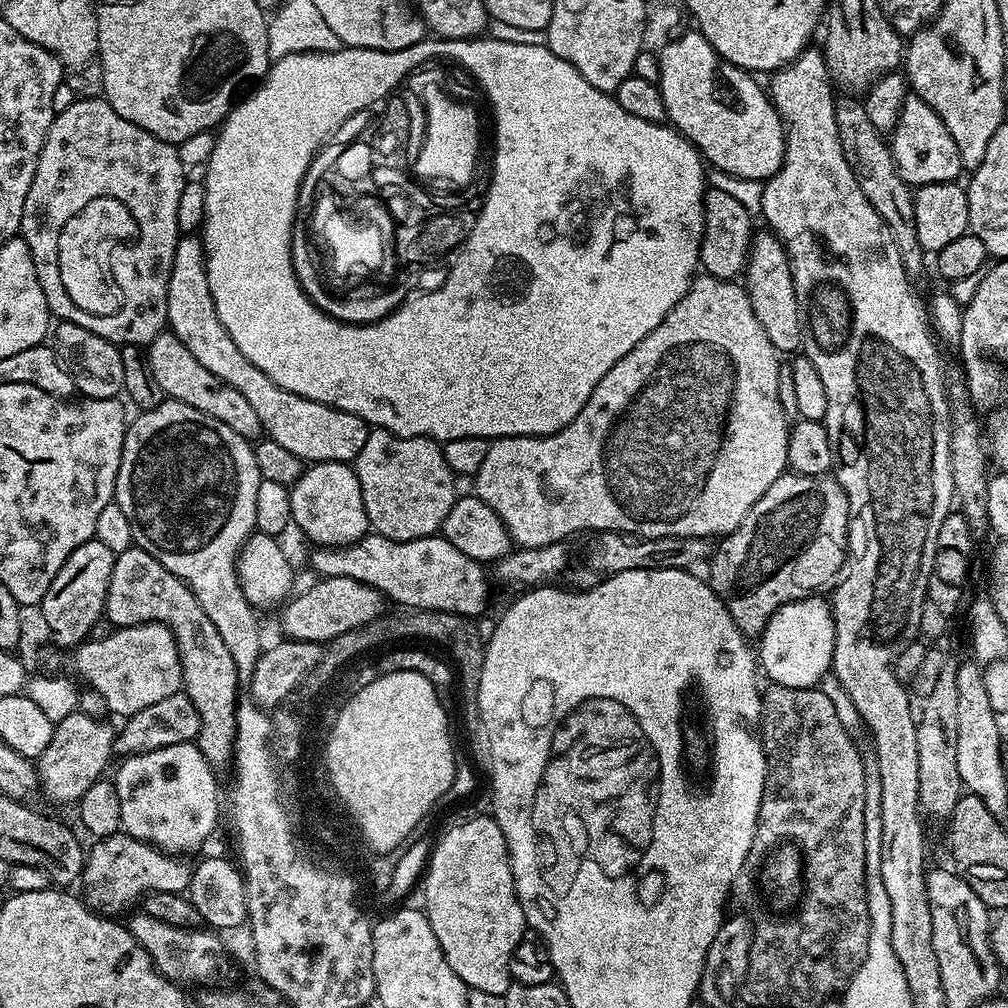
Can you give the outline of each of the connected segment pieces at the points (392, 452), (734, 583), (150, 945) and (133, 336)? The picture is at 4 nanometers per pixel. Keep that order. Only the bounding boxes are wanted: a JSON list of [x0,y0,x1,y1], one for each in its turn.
[[354,428,458,540],[706,474,849,638],[126,910,228,986],[19,98,184,346]]

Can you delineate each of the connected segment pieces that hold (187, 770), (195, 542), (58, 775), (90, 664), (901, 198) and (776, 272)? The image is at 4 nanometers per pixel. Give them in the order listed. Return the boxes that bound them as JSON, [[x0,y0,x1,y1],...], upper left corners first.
[[114,743,222,854],[114,398,262,681],[38,710,117,805],[75,624,184,718],[836,94,926,278],[742,230,802,354]]

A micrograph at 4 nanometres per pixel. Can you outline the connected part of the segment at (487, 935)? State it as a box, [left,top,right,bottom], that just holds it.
[422,814,526,998]

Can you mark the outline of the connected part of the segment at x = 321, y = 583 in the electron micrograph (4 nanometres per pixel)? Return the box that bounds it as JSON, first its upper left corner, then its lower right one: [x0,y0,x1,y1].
[280,576,386,645]

